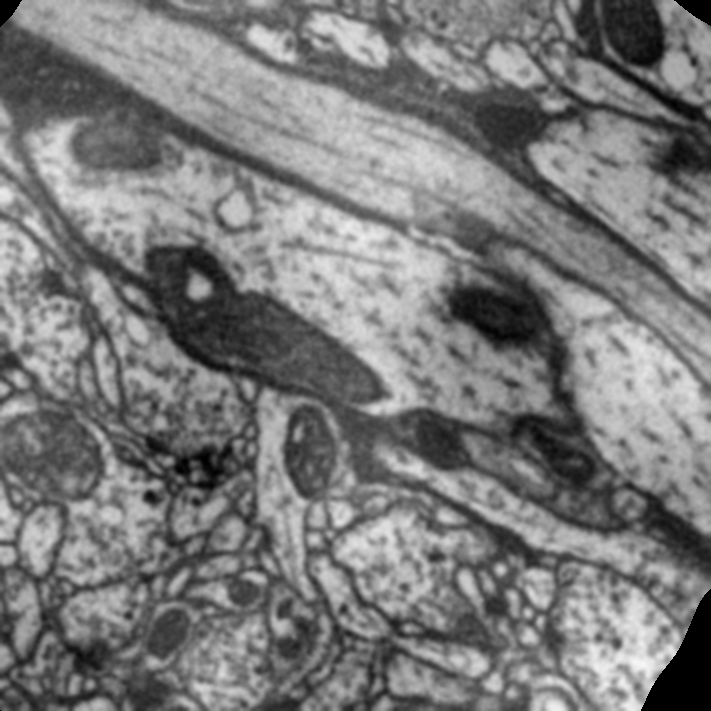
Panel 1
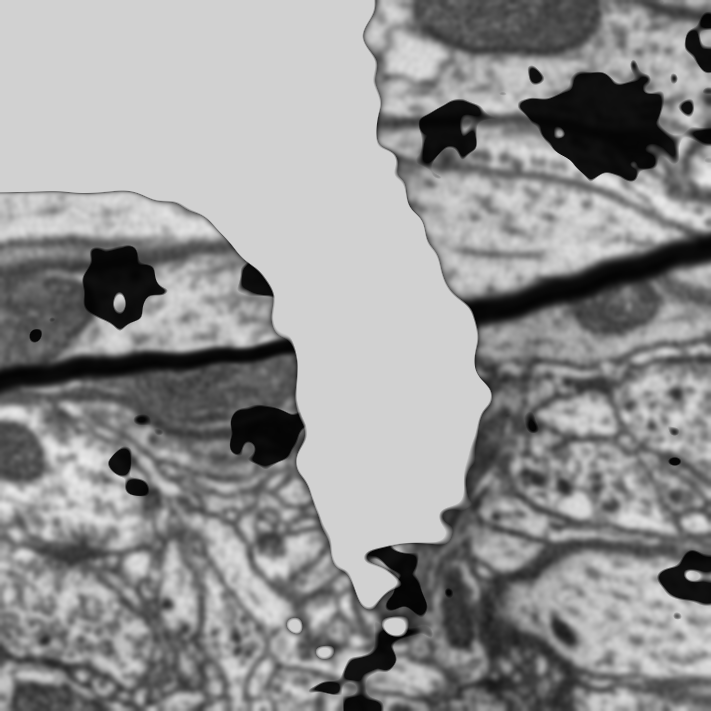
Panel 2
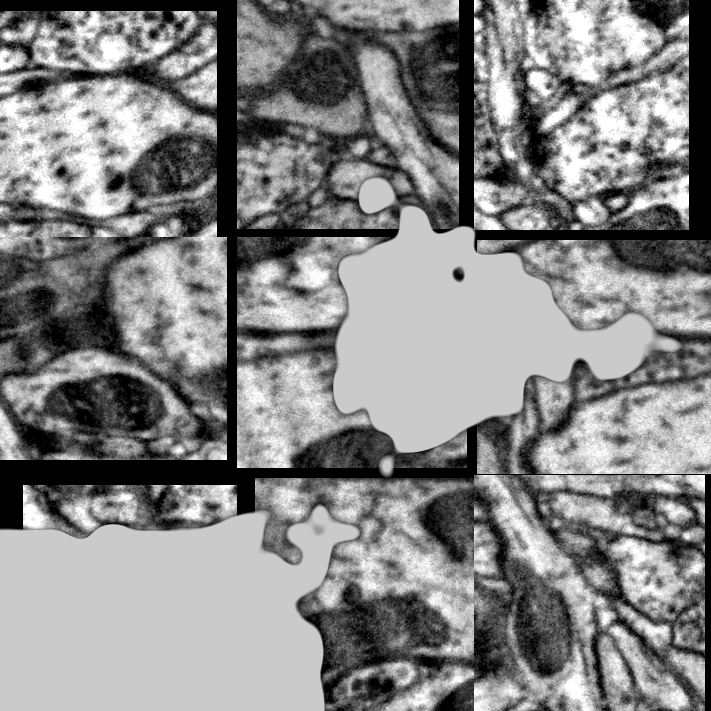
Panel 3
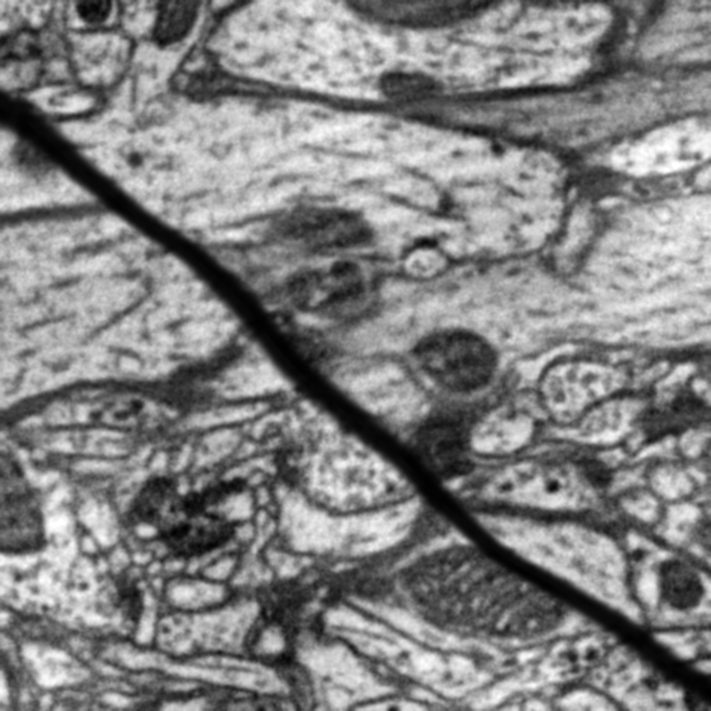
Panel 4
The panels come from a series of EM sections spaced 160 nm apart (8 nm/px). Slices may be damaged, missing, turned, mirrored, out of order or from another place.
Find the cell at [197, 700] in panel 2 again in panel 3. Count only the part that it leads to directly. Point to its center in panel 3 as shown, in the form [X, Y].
[524, 222]

